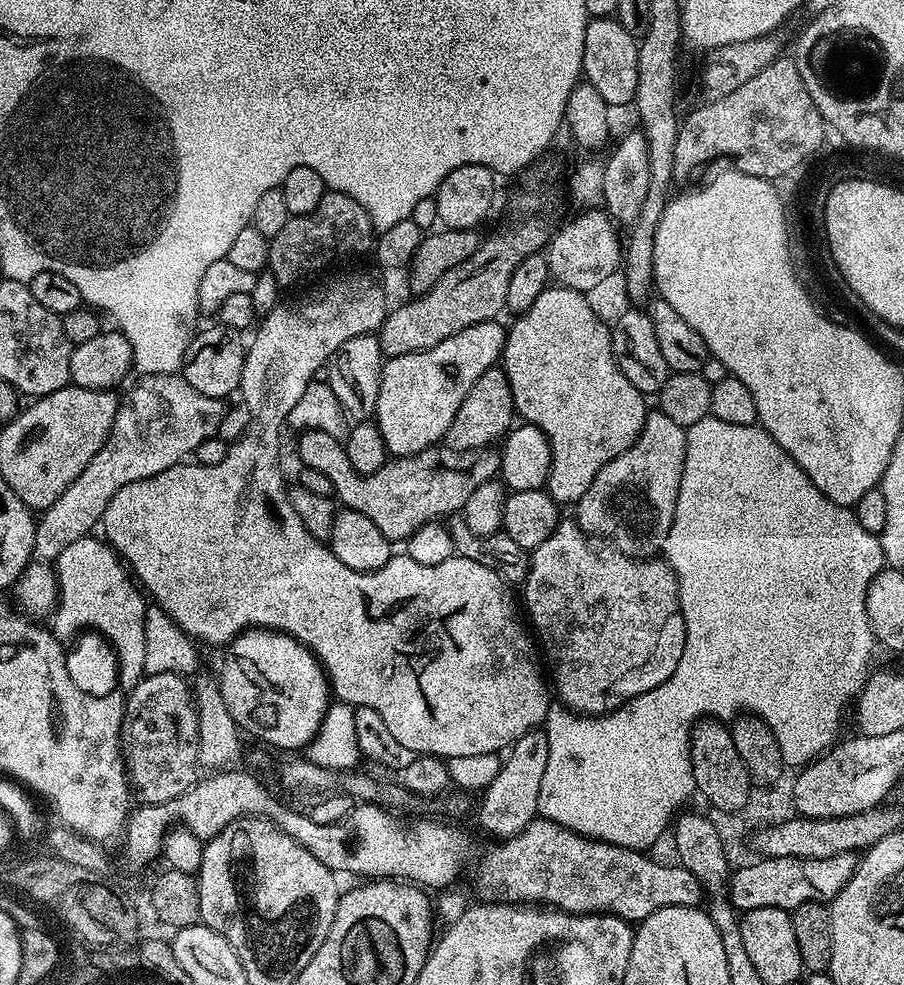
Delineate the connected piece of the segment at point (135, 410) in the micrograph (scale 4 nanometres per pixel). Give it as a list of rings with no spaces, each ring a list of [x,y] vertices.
[[[180,374],[140,376],[137,381],[132,393],[120,400],[120,409],[102,450],[98,450],[98,454],[90,458],[86,470],[58,494],[58,502],[39,513],[32,559],[14,585],[15,603],[29,618],[47,617],[55,609],[60,591],[53,565],[58,554],[62,554],[70,542],[78,542],[78,538],[89,535],[95,529],[92,527],[103,521],[110,498],[114,498],[122,486],[162,474],[162,470],[181,463],[182,458],[191,457],[202,441],[213,439],[219,433],[216,431],[224,420],[224,400],[198,394]]]

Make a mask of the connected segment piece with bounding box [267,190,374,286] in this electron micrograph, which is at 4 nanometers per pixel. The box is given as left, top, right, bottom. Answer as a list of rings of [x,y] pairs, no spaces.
[[[328,190],[315,210],[310,210],[310,214],[289,216],[286,226],[282,226],[282,230],[271,237],[267,271],[272,273],[277,284],[287,286],[298,283],[307,272],[322,271],[327,264],[343,256],[356,256],[359,252],[371,253],[373,248],[374,229],[366,210],[362,210],[354,198]]]

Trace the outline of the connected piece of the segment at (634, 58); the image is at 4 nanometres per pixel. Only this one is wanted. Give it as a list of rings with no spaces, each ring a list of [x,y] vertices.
[[[597,16],[589,19],[582,54],[583,79],[616,110],[623,104],[631,105],[638,90],[638,40],[631,36],[612,16]]]

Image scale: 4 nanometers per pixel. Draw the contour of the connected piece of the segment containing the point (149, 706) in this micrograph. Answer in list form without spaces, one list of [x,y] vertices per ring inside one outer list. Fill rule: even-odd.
[[[154,673],[152,675],[144,675],[138,682],[138,686],[134,686],[127,693],[124,702],[124,724],[120,727],[120,750],[124,753],[124,771],[128,773],[128,783],[131,791],[140,799],[141,805],[161,804],[162,802],[170,802],[170,798],[178,798],[183,792],[189,792],[192,785],[198,779],[198,769],[200,768],[200,755],[196,749],[198,742],[198,714],[196,713],[196,701],[194,699],[193,689],[183,675],[178,673]]]

